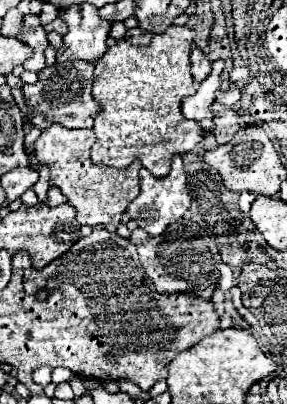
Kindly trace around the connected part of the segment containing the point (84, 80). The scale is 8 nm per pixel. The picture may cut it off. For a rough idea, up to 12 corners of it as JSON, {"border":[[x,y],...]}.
{"border":[[53,64],[23,86],[37,128],[93,128],[93,64]]}

